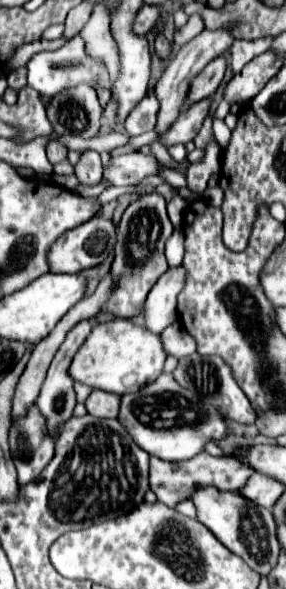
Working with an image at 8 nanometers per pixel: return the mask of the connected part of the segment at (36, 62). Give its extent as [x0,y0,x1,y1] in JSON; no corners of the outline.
[26,37,110,97]

